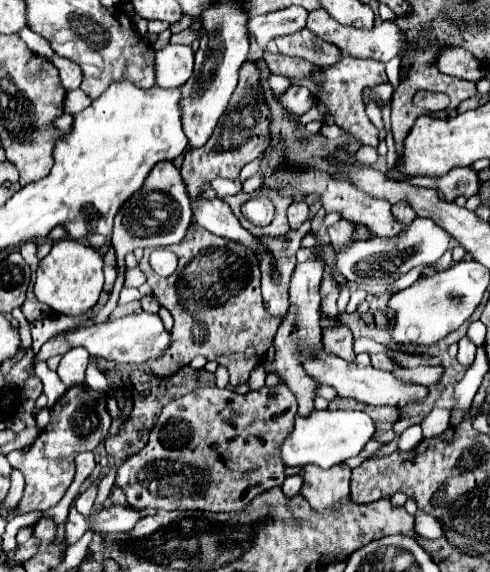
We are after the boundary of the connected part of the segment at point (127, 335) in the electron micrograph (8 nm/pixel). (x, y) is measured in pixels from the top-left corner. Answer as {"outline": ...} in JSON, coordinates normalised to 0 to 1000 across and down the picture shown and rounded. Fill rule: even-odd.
{"outline":[[[282,547],[282,551],[257,551],[249,558],[237,561],[216,561],[204,568],[188,568],[188,572],[159,572],[159,575],[139,575],[114,589],[106,589],[102,596],[94,596],[82,614],[69,621],[65,638],[73,638],[78,631],[94,631],[110,621],[131,621],[135,614],[143,614],[147,607],[176,607],[184,621],[208,624],[216,631],[229,631],[237,638],[290,638],[302,628],[327,628],[339,621],[339,614],[351,603],[351,582],[339,575],[335,561],[318,551],[318,547]]]}

